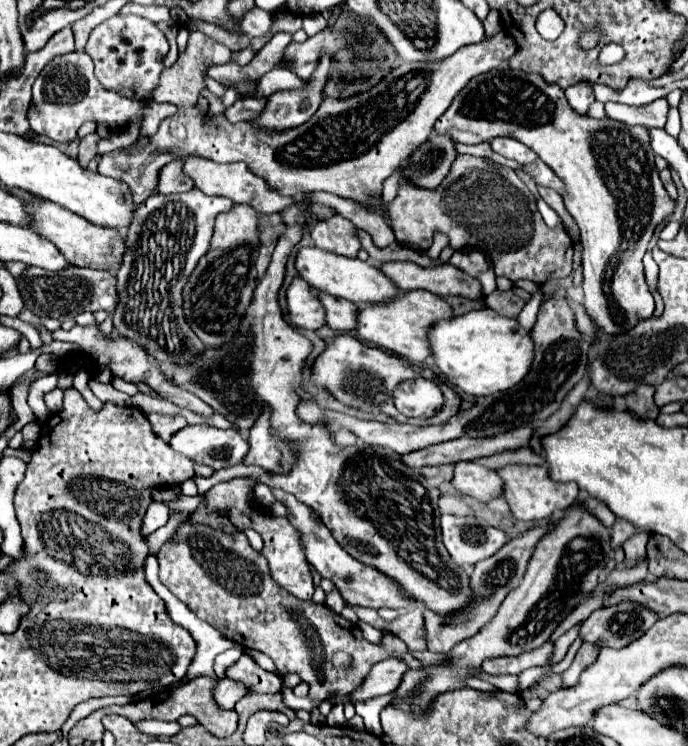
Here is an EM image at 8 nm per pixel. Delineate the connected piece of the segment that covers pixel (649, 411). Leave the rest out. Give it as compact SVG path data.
M641 385L635 391L635 394L631 396L625 396L627 400L627 410L633 410L637 412L639 416L645 416L645 418L657 418L659 414L659 406L655 405L652 393L655 392L655 388L649 385Z

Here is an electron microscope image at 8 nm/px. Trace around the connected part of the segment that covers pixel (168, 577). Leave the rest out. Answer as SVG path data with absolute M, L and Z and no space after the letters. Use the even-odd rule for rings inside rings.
M185 520L177 528L173 540L161 546L157 560L161 582L189 610L193 610L195 616L239 646L267 654L275 662L279 674L297 674L309 684L309 696L315 700L315 710L311 712L313 724L325 722L317 712L319 702L333 696L333 692L341 690L343 682L347 682L339 680L331 670L331 656L335 652L343 650L351 654L361 680L371 670L371 664L407 652L397 636L383 634L379 644L371 644L363 638L357 624L341 618L327 606L299 600L279 588L279 584L271 580L267 560L249 546L243 532L225 536L225 532L215 532L207 526L189 524Z

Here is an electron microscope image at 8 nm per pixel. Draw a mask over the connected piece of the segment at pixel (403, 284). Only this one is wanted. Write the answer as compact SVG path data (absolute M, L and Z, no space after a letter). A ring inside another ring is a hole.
M383 262L379 270L403 292L421 288L437 296L453 294L469 300L477 300L483 296L481 284L473 276L451 264L423 268L413 262Z

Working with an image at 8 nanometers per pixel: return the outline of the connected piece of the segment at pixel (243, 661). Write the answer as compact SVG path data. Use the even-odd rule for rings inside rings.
M247 652L231 668L227 668L227 678L243 682L251 694L275 694L283 686L283 680L277 674L263 670Z

